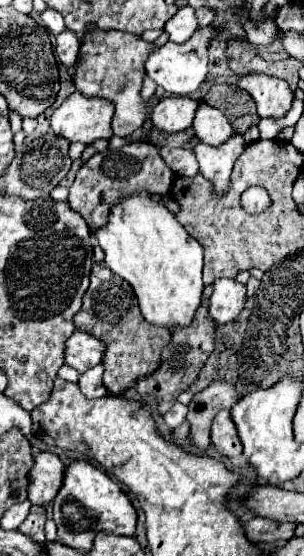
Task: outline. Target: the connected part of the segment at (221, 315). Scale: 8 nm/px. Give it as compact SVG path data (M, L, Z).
M220 278L218 282L212 284L212 294L208 298L208 314L212 320L218 324L226 324L238 318L240 310L244 308L246 300L246 286L230 280L230 278Z

